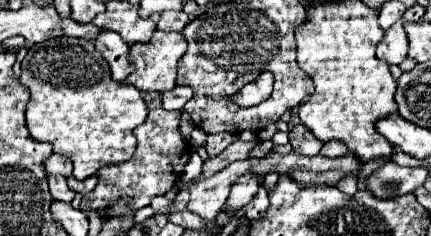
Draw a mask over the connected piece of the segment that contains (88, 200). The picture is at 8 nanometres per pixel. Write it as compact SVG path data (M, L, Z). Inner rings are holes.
M145 92L143 98L147 102L149 116L141 126L135 128L137 150L129 162L123 162L119 166L105 166L99 170L97 186L83 196L79 206L85 214L97 212L101 218L113 218L127 212L137 212L149 206L151 198L167 194L173 188L175 180L183 174L183 166L191 156L191 146L179 134L181 112L163 110L159 92Z

